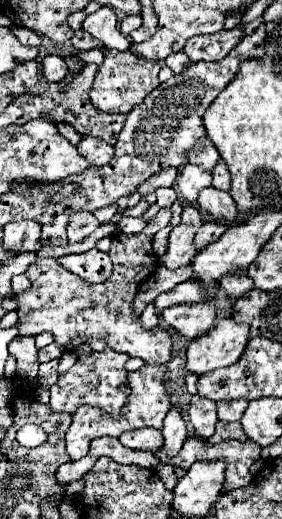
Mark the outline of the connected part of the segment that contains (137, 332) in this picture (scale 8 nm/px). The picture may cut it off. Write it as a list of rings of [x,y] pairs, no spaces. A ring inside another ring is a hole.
[[[165,207],[149,221],[149,225],[141,233],[125,235],[117,231],[111,237],[109,251],[109,257],[113,261],[113,275],[99,285],[81,281],[77,275],[63,269],[57,259],[37,259],[25,273],[31,281],[31,289],[17,295],[19,335],[39,335],[43,331],[49,331],[53,333],[55,343],[59,343],[65,351],[75,351],[89,339],[103,339],[111,349],[127,353],[131,357],[139,357],[147,365],[167,363],[171,359],[173,345],[171,333],[161,325],[145,329],[133,309],[133,299],[143,279],[149,279],[159,267],[159,259],[151,247],[151,241],[159,229],[169,225],[169,221],[171,209]]]

